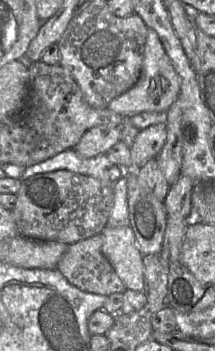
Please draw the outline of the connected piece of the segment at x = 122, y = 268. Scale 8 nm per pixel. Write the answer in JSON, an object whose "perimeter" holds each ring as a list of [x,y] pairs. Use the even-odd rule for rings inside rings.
{"perimeter":[[[130,225],[115,228],[105,227],[102,252],[115,269],[126,289],[144,290],[143,254],[137,247]]]}

